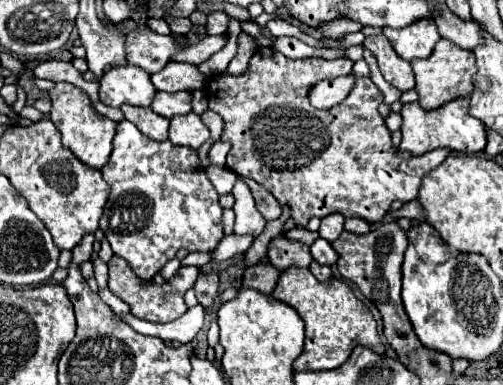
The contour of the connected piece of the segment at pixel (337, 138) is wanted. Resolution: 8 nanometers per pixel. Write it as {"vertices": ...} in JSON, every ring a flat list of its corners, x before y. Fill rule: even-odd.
{"vertices":[[257,47,245,75,213,75,209,77,205,89,209,109,221,115,225,123,221,141,231,143,227,167,237,175,255,179,257,183,265,185,265,189,273,193,281,207,291,209,291,219,295,221,295,227,301,229,307,227,311,217,325,217,331,213,341,213,343,217,363,217,371,223,379,223,393,201,409,203,417,199,423,177,439,167,441,161,451,153,451,149,435,149,425,155,405,157,399,149,395,149,391,143,391,133,377,111,379,103,383,103,383,93,371,79,365,77,357,77,357,85,351,95,335,109,321,111,311,107,307,97,309,89,325,77,351,73,351,67,353,61,349,59,325,61,321,57,307,57,293,61,273,47]]}

